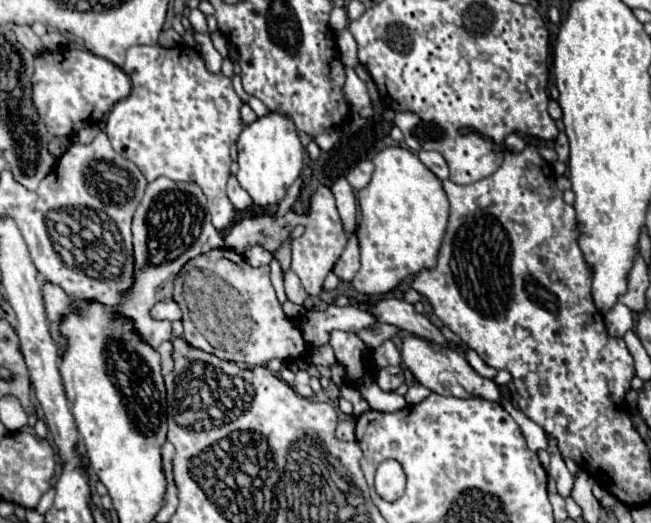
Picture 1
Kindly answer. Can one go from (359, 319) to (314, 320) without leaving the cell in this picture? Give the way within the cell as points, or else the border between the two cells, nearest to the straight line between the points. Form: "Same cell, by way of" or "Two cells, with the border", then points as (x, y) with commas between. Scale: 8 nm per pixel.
Same cell, by way of (318, 323)

